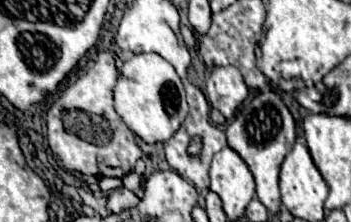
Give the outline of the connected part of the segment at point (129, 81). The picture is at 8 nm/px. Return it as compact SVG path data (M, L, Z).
M141 53L123 63L115 85L115 111L135 135L151 145L165 143L175 135L189 113L189 105L185 101L183 83L177 77L173 65L169 65L157 53Z

